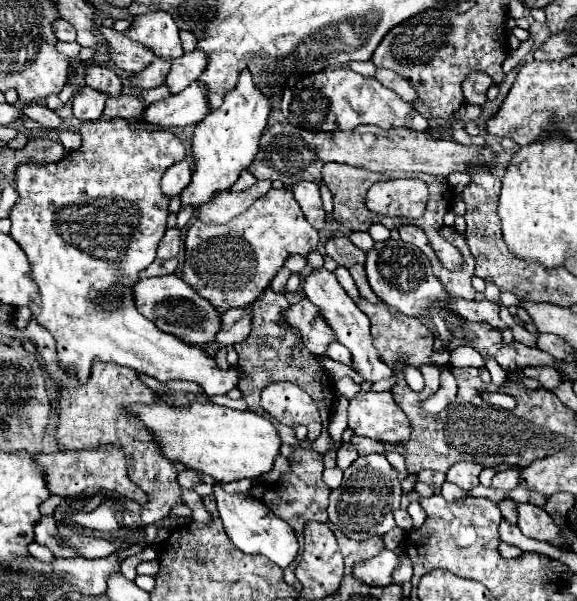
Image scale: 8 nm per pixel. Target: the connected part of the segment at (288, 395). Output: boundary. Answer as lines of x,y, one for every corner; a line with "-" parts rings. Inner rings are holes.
279,381
269,383
261,393
263,409
277,421
287,423
289,427
305,425
309,429
307,439
319,437
321,433
321,419
315,401
295,383

